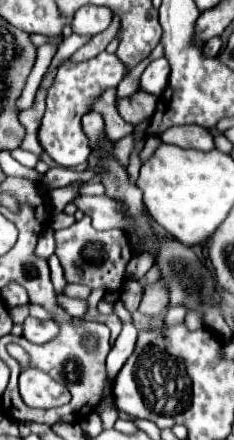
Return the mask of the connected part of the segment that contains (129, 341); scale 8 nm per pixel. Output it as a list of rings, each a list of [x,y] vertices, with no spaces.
[[[121,301],[115,303],[115,315],[119,315],[123,319],[123,331],[117,337],[117,341],[111,347],[111,353],[107,357],[107,375],[109,381],[113,381],[123,365],[123,361],[127,361],[127,357],[131,357],[133,349],[135,349],[135,341],[137,341],[137,329],[133,325],[131,313],[123,307]]]

